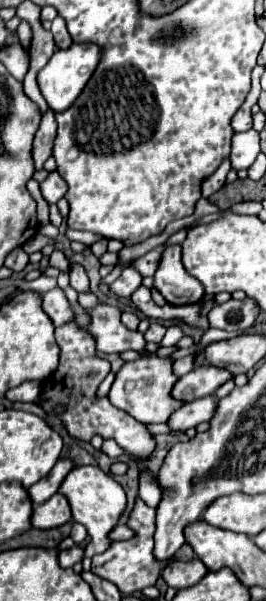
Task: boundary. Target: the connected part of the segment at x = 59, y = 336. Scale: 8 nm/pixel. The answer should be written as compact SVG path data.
M68 321L56 329L56 343L60 345L60 365L52 375L54 383L42 383L42 393L36 403L48 415L52 415L52 407L56 403L66 403L68 411L58 417L62 419L66 431L76 439L90 441L92 435L100 435L104 439L112 437L126 453L132 453L138 457L150 455L156 443L152 435L146 431L146 427L140 421L136 421L132 415L116 409L106 397L96 399L98 385L111 371L111 364L108 360L96 357L96 339L84 329L80 329L74 321Z

